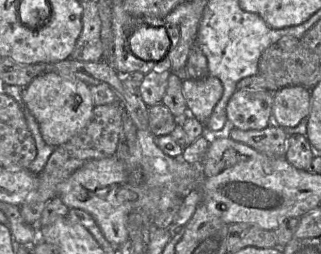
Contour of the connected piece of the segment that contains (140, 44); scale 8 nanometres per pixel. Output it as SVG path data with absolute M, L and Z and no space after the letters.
M142 25L129 38L132 53L144 61L160 61L167 54L170 44L164 27Z

